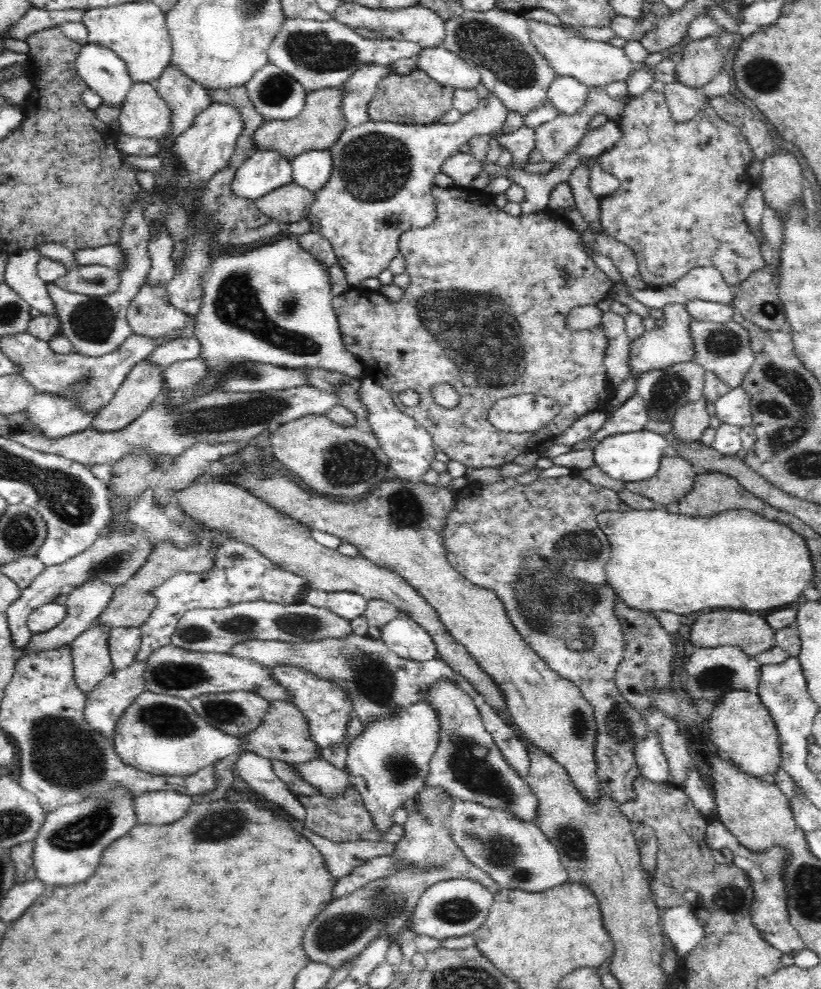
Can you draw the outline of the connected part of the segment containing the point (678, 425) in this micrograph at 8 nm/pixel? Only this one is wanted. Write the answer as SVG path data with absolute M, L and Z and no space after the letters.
M704 397L685 402L674 413L672 434L682 440L700 441L702 432L709 427L710 418Z

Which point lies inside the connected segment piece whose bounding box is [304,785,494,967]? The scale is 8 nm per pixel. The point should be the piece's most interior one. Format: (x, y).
(427, 851)

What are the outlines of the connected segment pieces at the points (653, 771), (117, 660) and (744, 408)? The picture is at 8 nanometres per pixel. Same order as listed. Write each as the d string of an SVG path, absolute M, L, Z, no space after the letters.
M650 735L650 738L640 742L636 749L636 763L640 774L650 781L666 783L669 777L669 764L658 735Z
M116 626L110 634L110 651L114 669L130 666L134 663L136 652L141 646L142 634L138 626Z
M741 386L732 387L730 392L717 398L714 403L716 406L715 416L722 423L744 426L751 425L753 422L750 395Z

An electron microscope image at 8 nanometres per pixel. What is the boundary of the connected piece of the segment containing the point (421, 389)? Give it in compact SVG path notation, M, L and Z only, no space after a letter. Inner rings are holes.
M434 186L432 189L433 200L436 204L436 219L434 222L423 229L407 230L401 233L399 238L399 252L403 254L406 262L406 273L411 279L411 284L402 290L400 300L391 302L385 295L378 290L370 291L362 288L350 288L340 296L332 298L332 306L336 311L340 331L342 331L342 340L352 338L354 342L346 344L346 349L354 353L360 361L364 363L365 375L374 377L376 382L384 387L393 398L393 403L399 410L410 416L422 428L428 431L432 437L432 446L436 452L444 452L448 458L458 461L465 469L469 466L482 468L500 468L504 464L514 462L518 454L537 452L537 445L542 437L560 436L564 434L578 418L583 414L592 411L602 411L610 402L611 392L610 382L607 379L606 367L603 358L606 350L606 335L600 326L591 328L591 330L578 330L570 332L566 330L565 320L568 313L577 306L586 306L587 304L596 304L600 300L608 297L609 288L614 283L600 271L592 259L584 252L580 244L578 231L571 227L565 220L550 218L550 215L544 210L532 212L532 214L521 214L518 217L512 217L506 214L502 209L494 207L494 200L484 191L477 191L471 188L440 187ZM448 381L454 383L456 390L460 391L460 404L453 408L446 408L436 403L431 395L431 386L436 383ZM404 390L415 390L420 396L420 402L414 406L404 406L400 401L400 392ZM519 394L537 394L552 397L560 403L560 412L550 422L550 425L544 428L543 433L537 434L518 434L501 432L488 421L488 413L492 405L501 398Z

